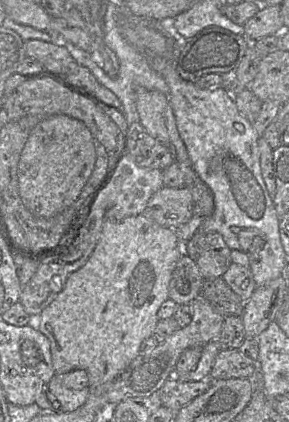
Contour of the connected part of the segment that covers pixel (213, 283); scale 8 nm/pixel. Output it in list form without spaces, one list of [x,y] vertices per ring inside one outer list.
[[[221,277],[204,279],[200,294],[210,303],[214,311],[223,317],[231,315],[241,317],[244,302],[227,286]]]

